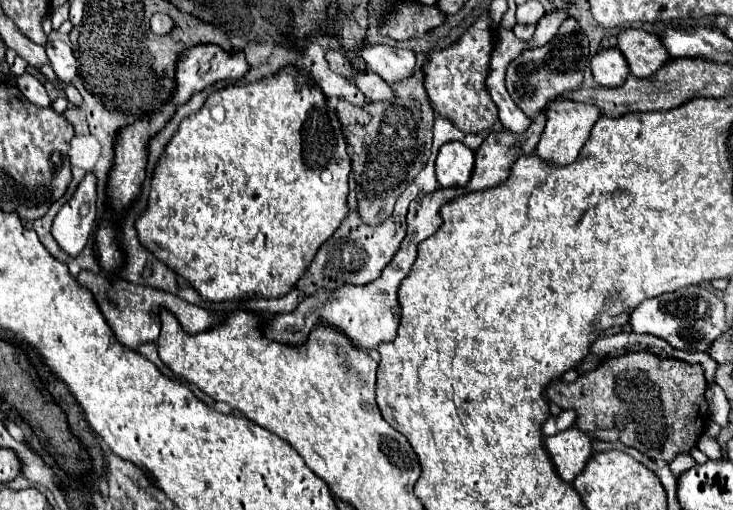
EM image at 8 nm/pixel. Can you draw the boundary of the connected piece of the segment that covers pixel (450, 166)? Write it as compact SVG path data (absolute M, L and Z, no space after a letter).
M459 141L445 143L435 161L435 173L441 187L465 187L471 179L475 153Z

